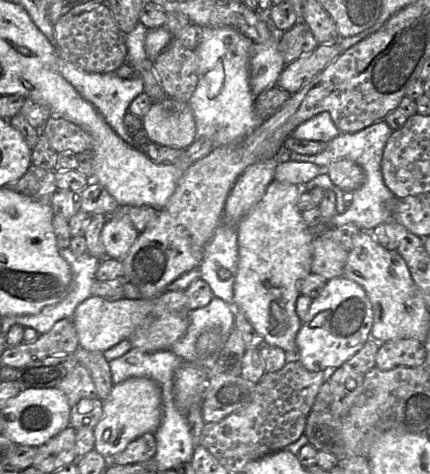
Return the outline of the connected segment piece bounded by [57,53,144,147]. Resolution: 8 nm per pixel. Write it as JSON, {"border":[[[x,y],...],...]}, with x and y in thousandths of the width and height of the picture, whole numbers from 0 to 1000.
{"border":[[[137,112],[133,141],[142,158],[177,188],[177,192],[202,213],[214,217],[235,238],[251,264],[293,302],[314,310],[309,289],[293,276],[288,247],[298,236],[305,215],[335,194],[335,175],[326,162],[312,167],[286,167],[265,152],[214,154],[198,150],[163,129],[149,124]]]}

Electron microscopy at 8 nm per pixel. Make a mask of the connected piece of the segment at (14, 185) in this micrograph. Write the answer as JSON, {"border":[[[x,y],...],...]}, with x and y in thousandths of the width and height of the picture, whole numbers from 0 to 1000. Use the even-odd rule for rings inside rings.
{"border":[[[72,346],[49,376],[21,386],[9,397],[19,397],[84,426],[116,432],[126,407],[135,401],[128,386],[128,363]]]}

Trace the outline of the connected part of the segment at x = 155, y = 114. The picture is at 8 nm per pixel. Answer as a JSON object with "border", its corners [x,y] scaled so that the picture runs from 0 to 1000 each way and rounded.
{"border":[[[398,205],[353,217],[330,249],[347,300],[433,314],[458,291],[449,236],[435,215]]]}

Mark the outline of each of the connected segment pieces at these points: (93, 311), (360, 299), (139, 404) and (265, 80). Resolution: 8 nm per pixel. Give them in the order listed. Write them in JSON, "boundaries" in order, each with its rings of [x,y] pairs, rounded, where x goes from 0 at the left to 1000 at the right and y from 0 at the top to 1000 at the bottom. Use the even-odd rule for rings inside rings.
{"boundaries":[[[[388,614],[358,631],[295,631],[284,629],[272,635],[253,635],[240,627],[212,624],[179,646],[167,667],[174,684],[184,730],[205,741],[242,743],[277,722],[298,715],[314,694],[330,681],[344,665],[372,667],[391,656],[444,656],[430,654],[433,624],[428,614]]],[[[802,584],[767,589],[747,620],[726,633],[712,675],[702,679],[691,703],[686,755],[719,783],[774,783],[793,774],[812,755],[842,736],[860,713],[867,677],[865,643],[849,612],[835,599]]],[[[335,795],[300,797],[263,812],[253,838],[240,848],[240,873],[216,903],[219,947],[244,966],[260,966],[295,939],[337,914],[360,914],[377,886],[377,835],[367,810]]],[[[649,82],[591,93],[581,124],[581,184],[595,207],[609,194],[644,179],[647,165],[667,137],[647,103]]]]}

